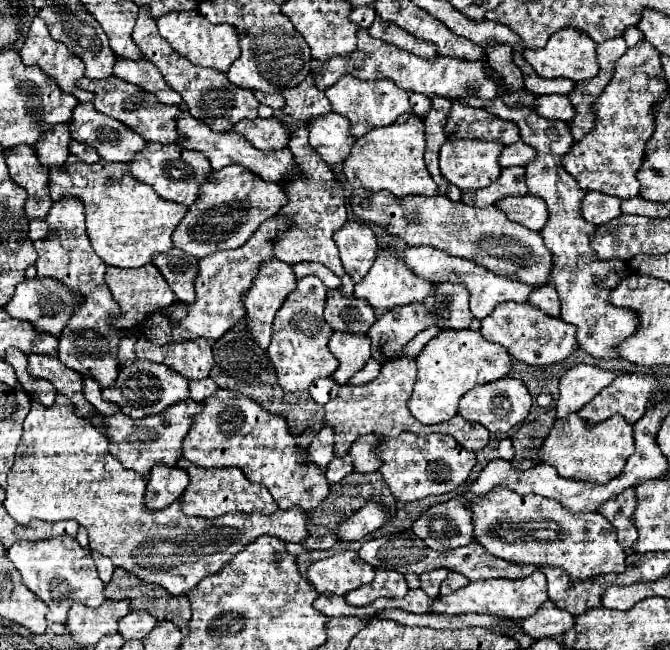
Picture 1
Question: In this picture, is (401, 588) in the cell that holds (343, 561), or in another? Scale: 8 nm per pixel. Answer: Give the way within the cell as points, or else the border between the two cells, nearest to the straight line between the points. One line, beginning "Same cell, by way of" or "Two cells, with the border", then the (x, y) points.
Two cells, with the border (345, 597), (348, 592), (357, 590), (364, 587), (364, 584), (372, 582), (376, 575), (376, 569)

